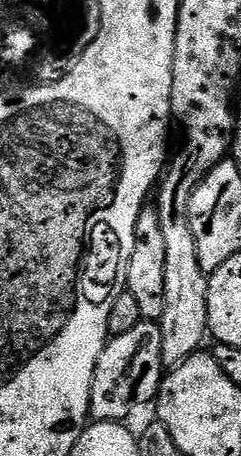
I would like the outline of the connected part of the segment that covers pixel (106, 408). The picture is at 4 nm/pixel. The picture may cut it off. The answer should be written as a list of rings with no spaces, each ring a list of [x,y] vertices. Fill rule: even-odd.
[[[143,322],[132,326],[128,334],[107,339],[106,349],[96,362],[90,395],[90,416],[98,422],[126,422],[137,408],[153,401],[162,384],[162,325]]]

